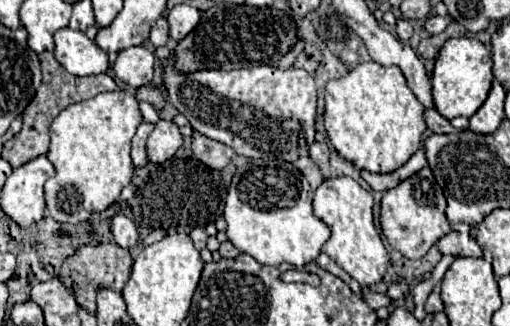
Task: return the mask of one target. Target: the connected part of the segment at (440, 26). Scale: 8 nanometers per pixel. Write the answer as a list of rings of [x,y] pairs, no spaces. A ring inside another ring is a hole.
[[[430,16],[430,18],[426,18],[426,30],[428,30],[430,34],[440,34],[440,32],[444,32],[446,26],[452,24],[452,22],[454,22],[452,16]]]

